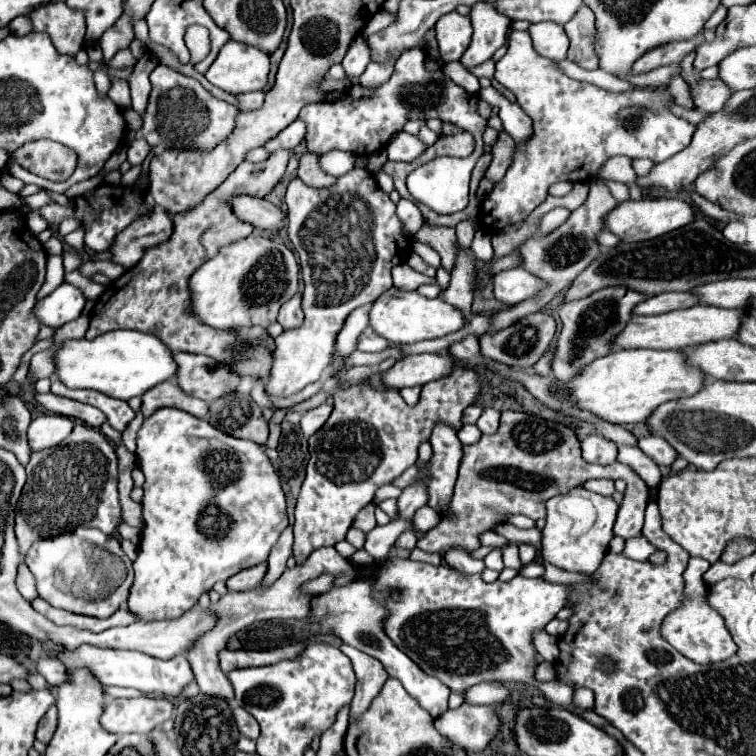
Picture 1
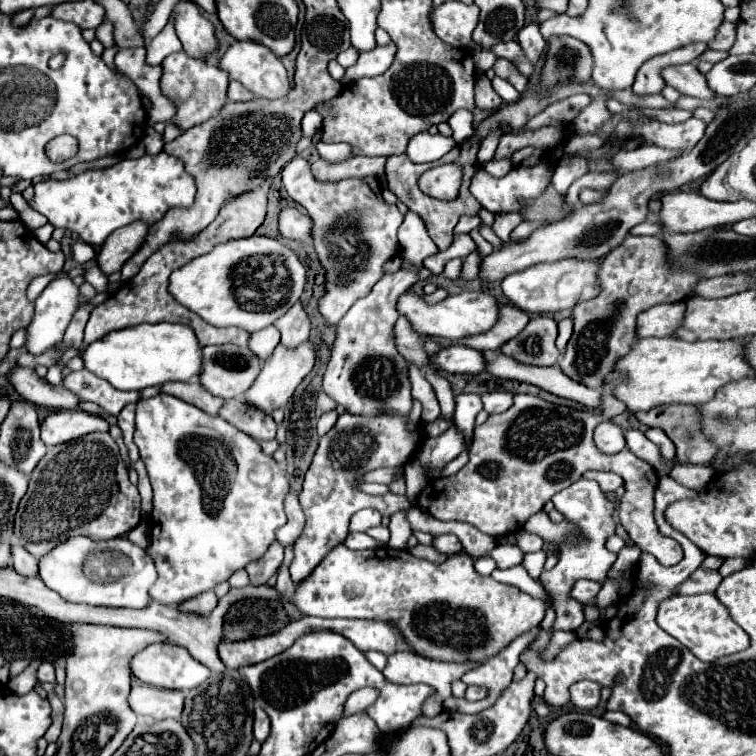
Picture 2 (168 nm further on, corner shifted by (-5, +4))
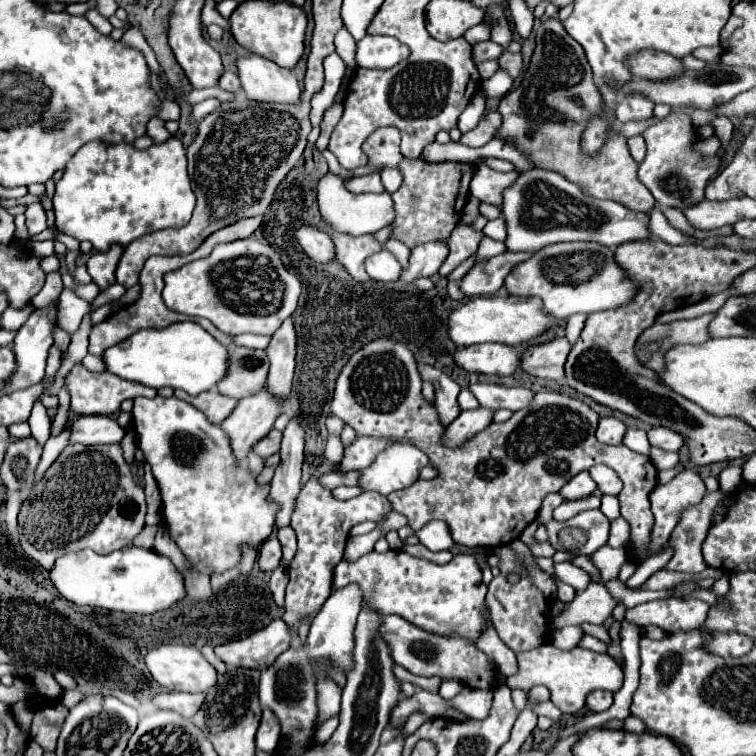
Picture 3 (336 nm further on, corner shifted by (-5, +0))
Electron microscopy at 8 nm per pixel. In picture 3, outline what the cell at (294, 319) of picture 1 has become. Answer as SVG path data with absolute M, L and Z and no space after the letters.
M287 318L281 328L271 336L271 342L265 352L271 362L267 390L269 394L287 402L295 372L295 328L291 318Z

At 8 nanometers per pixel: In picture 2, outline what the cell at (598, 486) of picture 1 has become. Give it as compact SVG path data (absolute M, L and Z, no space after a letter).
M591 470L591 472L585 472L583 476L589 478L589 480L595 480L601 486L603 492L613 492L613 490L617 490L623 484L623 478L613 474L613 472L593 472Z

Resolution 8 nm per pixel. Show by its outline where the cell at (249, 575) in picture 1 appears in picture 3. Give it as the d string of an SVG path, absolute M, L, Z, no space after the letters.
M273 534L273 536L269 536L269 538L263 542L263 546L259 548L259 558L257 558L257 562L259 562L259 568L261 568L263 572L271 572L271 570L275 570L275 568L279 566L279 560L281 560L281 544L279 544L277 536Z

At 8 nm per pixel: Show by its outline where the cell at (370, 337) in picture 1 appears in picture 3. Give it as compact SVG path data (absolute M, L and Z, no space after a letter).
M419 364L419 372L423 374L423 380L431 380L435 384L435 406L441 416L441 422L445 426L449 426L461 414L461 408L457 404L457 396L461 392L461 386L457 382L453 382L441 370L435 370L431 366Z

